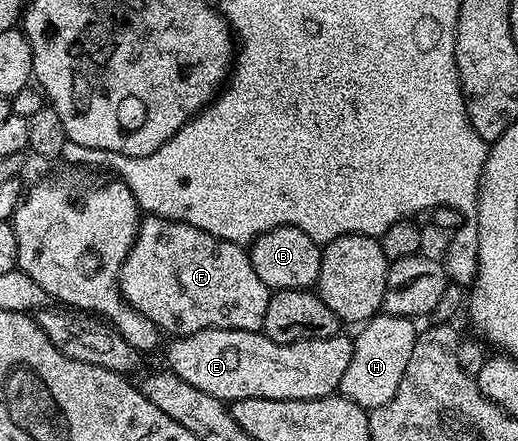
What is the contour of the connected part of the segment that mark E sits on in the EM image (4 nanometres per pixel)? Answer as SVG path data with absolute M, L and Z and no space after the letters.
M203 329L199 333L182 335L174 338L169 348L166 346L165 359L168 370L174 371L187 385L195 389L203 389L203 393L211 393L211 397L232 401L247 397L263 397L279 401L303 401L318 399L334 394L343 381L343 373L347 373L347 365L351 365L353 339L338 333L331 337L312 339L311 341L295 341L294 343L276 343L261 331L236 331L235 329Z

